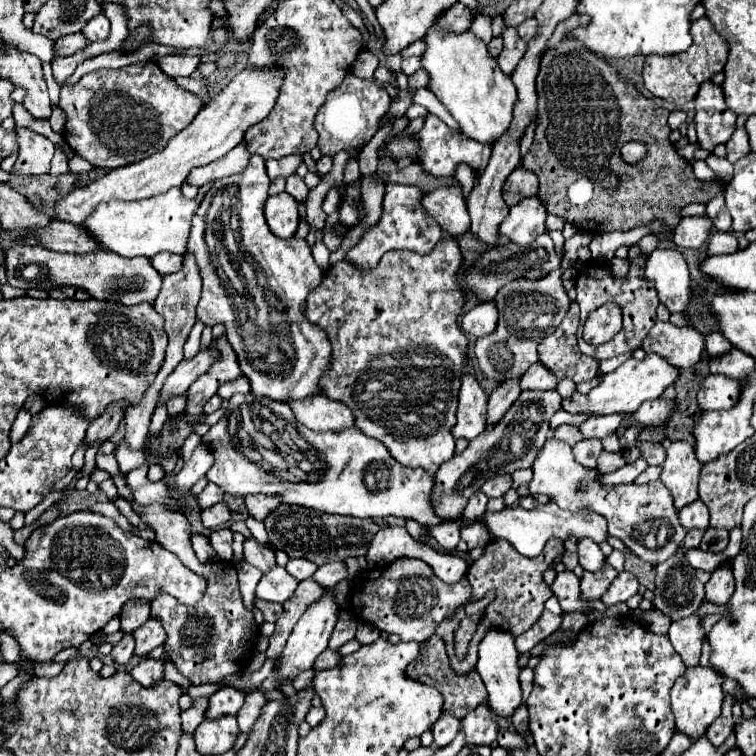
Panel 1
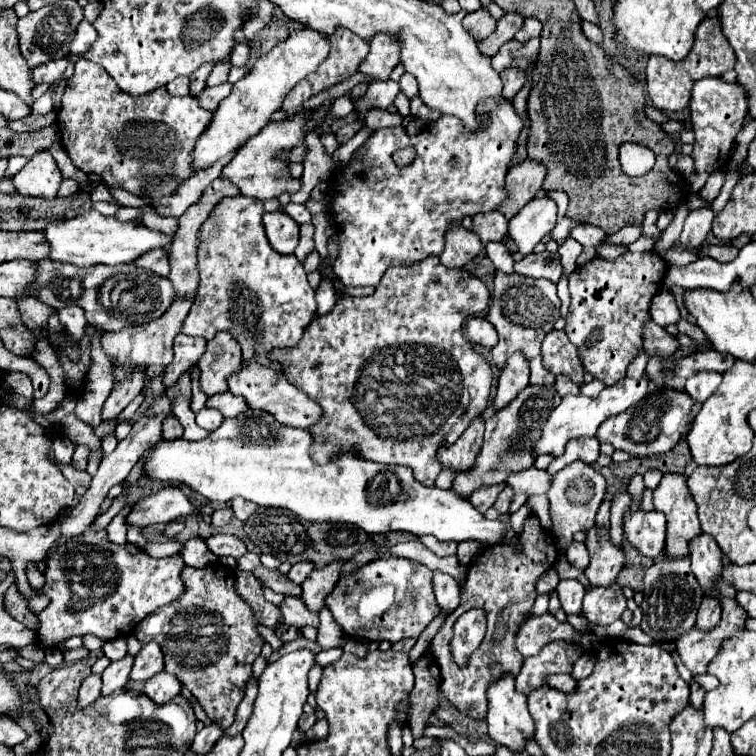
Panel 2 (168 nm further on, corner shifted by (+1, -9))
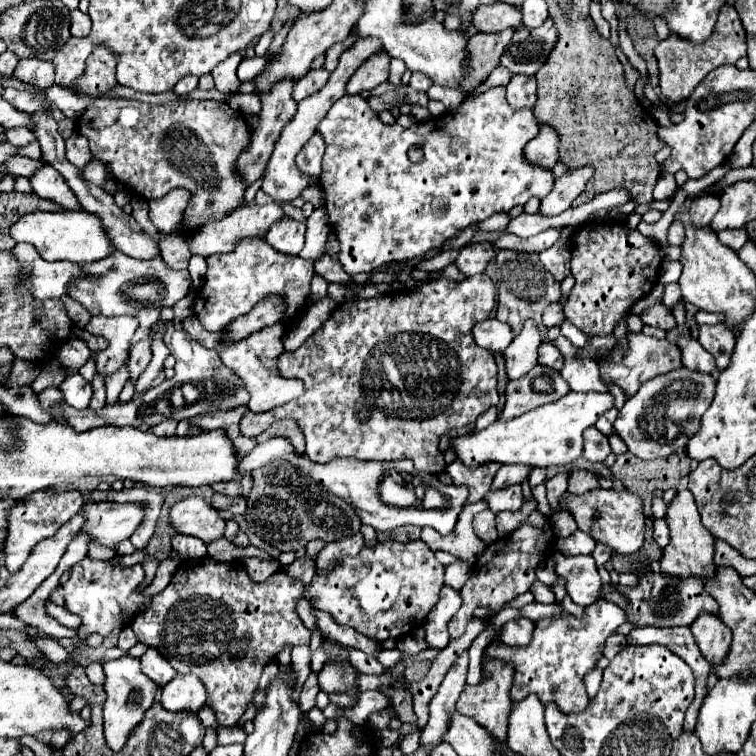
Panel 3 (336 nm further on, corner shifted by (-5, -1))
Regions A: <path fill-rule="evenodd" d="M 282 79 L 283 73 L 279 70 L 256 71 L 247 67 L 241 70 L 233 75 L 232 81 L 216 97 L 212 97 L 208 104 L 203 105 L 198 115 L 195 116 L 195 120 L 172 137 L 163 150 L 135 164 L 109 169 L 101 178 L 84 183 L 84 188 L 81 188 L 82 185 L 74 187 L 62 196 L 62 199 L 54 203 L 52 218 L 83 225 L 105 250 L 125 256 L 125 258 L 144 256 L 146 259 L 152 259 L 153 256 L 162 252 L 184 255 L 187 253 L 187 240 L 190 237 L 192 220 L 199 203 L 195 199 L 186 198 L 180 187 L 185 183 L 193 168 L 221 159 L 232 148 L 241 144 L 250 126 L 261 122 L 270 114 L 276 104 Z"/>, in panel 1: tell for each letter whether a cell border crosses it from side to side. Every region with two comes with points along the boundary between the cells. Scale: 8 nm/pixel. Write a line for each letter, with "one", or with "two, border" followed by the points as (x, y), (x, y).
A: two, border (179, 187), (172, 186), (165, 192), (144, 199), (102, 200), (82, 222), (83, 224)

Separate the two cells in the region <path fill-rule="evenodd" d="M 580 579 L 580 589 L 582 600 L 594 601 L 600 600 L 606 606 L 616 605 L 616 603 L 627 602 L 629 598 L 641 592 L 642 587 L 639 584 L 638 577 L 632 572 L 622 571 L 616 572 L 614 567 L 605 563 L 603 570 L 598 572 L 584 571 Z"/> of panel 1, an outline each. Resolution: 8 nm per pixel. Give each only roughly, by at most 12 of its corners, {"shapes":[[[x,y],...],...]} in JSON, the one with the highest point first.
{"shapes":[[[605,563],[598,572],[584,571],[582,600],[600,600],[618,574]],[[622,571],[606,589],[606,606],[627,602],[642,590],[638,577]]]}

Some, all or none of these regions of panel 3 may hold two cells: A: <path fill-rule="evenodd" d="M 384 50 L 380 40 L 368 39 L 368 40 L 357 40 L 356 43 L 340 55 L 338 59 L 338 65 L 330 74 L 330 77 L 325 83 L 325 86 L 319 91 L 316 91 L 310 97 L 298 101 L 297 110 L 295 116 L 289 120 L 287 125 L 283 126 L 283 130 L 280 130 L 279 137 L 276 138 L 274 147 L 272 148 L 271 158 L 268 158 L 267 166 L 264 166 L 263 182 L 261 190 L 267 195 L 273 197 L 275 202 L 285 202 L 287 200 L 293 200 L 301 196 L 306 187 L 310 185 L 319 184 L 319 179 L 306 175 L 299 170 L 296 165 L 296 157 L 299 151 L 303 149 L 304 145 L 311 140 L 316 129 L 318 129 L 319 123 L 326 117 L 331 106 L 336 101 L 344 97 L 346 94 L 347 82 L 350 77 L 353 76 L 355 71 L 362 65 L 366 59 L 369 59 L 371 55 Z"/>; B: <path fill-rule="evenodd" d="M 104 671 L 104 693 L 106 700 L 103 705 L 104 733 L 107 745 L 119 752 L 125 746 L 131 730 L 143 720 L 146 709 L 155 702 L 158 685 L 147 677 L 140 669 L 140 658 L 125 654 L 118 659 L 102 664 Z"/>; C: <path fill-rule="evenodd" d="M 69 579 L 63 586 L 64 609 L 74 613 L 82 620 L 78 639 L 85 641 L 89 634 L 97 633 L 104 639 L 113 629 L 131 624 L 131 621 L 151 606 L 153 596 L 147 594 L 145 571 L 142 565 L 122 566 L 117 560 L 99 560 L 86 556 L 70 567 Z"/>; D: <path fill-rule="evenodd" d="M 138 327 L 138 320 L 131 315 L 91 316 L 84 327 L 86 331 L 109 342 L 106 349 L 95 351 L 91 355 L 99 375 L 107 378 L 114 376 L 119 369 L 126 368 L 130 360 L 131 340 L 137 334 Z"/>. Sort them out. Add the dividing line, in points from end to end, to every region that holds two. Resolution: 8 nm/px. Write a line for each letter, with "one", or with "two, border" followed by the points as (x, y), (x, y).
A: one
B: one
C: one
D: one

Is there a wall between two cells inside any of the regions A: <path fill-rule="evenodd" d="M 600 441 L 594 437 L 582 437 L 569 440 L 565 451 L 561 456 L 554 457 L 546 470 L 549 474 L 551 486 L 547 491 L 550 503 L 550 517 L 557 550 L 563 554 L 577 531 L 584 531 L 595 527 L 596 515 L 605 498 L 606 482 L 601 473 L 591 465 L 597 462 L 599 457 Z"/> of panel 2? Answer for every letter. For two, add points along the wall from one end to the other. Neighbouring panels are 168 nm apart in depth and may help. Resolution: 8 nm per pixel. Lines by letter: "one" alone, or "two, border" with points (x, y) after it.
A: two, border (590, 465), (582, 460), (574, 460), (566, 464), (552, 479)

